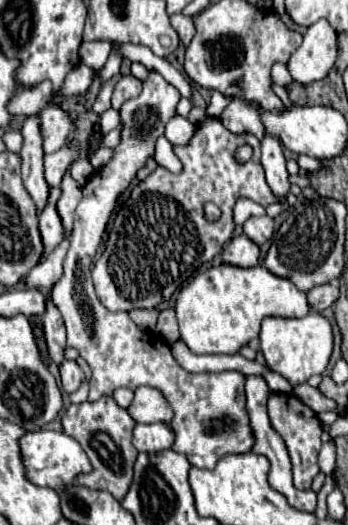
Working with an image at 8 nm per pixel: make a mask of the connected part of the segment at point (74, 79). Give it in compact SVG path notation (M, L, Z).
M79 63L65 79L65 87L61 89L63 95L77 95L77 93L85 93L91 85L95 77L95 69L85 65L85 63Z

